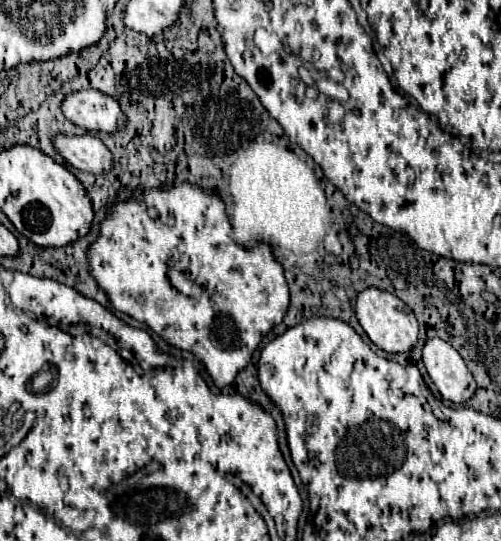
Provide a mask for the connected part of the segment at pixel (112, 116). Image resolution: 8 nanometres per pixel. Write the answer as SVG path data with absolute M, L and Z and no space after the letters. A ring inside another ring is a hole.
M96 89L72 93L62 103L62 111L72 123L88 131L116 133L126 123L126 115L120 103Z

